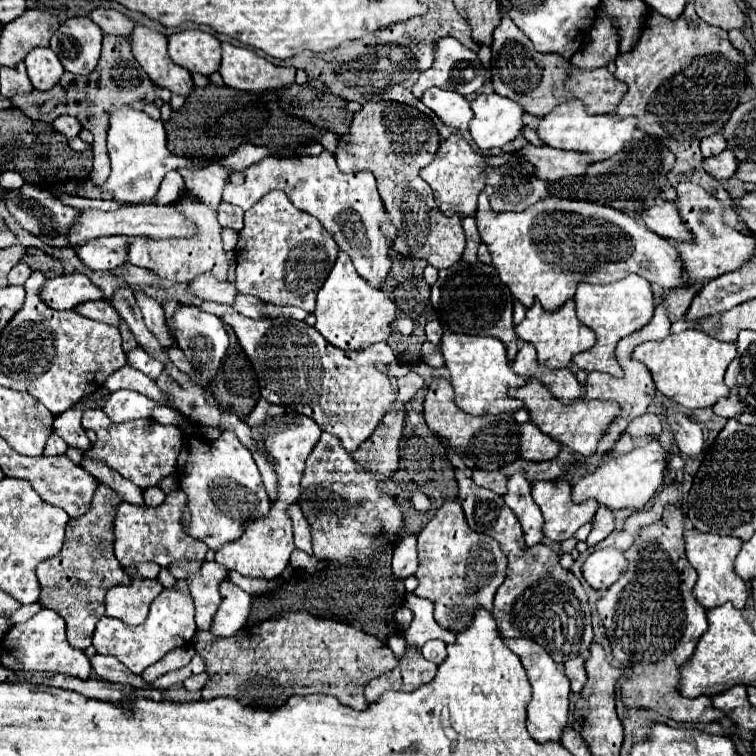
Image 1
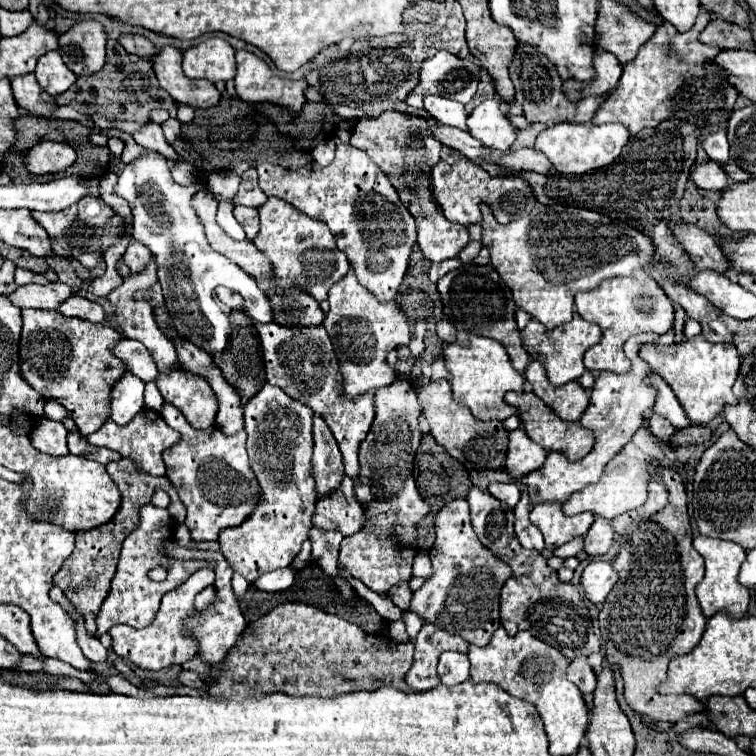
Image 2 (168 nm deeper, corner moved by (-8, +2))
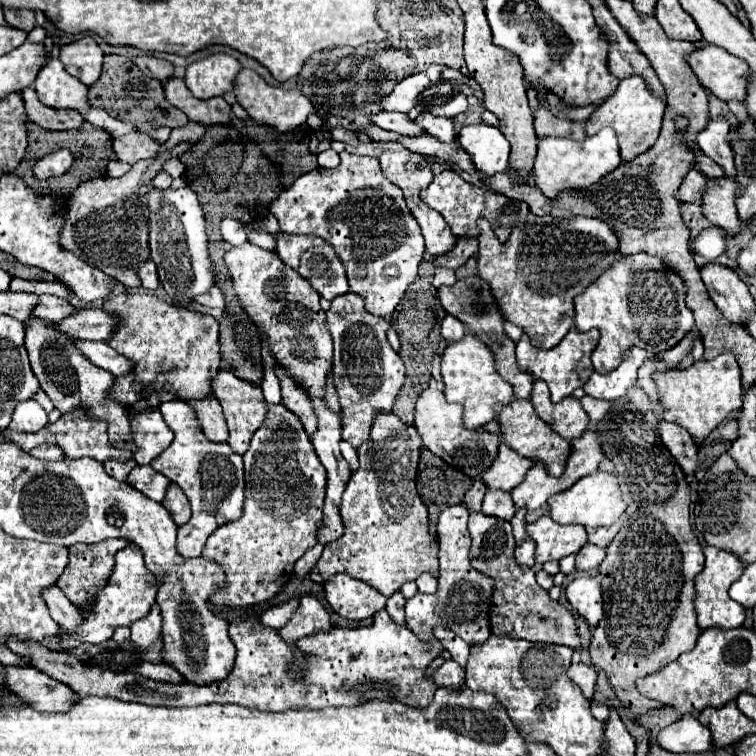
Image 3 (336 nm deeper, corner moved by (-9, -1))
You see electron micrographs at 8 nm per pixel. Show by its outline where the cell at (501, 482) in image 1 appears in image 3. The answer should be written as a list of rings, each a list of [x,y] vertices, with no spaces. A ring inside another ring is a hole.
[[[488,491],[482,501],[482,513],[488,517],[498,517],[504,521],[510,521],[516,513],[516,507],[512,505],[512,497],[506,491]]]

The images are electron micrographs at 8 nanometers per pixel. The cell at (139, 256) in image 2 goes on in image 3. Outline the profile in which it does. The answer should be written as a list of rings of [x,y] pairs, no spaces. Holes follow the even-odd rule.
[[[148,261],[146,265],[142,265],[138,269],[138,277],[142,281],[142,287],[146,287],[146,289],[158,289],[160,287],[158,273],[156,273],[156,265],[152,261]]]

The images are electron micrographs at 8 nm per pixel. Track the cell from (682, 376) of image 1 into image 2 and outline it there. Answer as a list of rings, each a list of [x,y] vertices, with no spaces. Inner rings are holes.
[[[701,334],[683,340],[679,344],[661,346],[661,344],[645,344],[639,350],[639,356],[651,366],[655,374],[659,374],[675,392],[689,418],[697,424],[705,424],[715,418],[725,404],[735,404],[737,398],[731,392],[731,386],[737,378],[741,356],[733,344],[711,344]]]

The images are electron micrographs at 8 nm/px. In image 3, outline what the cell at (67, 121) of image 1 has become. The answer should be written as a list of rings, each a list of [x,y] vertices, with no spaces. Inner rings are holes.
[[[128,133],[122,139],[114,139],[114,151],[120,161],[134,165],[140,159],[154,159],[160,145],[152,143],[148,133]]]

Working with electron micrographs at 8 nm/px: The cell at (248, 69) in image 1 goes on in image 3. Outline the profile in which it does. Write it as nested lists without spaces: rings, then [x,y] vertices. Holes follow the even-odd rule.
[[[250,69],[240,71],[234,93],[236,93],[236,101],[246,109],[250,119],[254,119],[260,125],[274,127],[276,133],[294,131],[296,127],[306,123],[310,113],[314,113],[314,105],[310,103],[310,99],[304,93],[300,93],[300,91],[284,91],[284,89],[272,87],[260,75],[256,75]]]

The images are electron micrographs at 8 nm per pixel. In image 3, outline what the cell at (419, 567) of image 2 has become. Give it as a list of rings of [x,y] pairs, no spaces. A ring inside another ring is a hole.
[[[422,573],[416,579],[416,585],[418,585],[420,593],[436,593],[436,589],[438,589],[438,583],[436,583],[436,579],[430,573]]]

